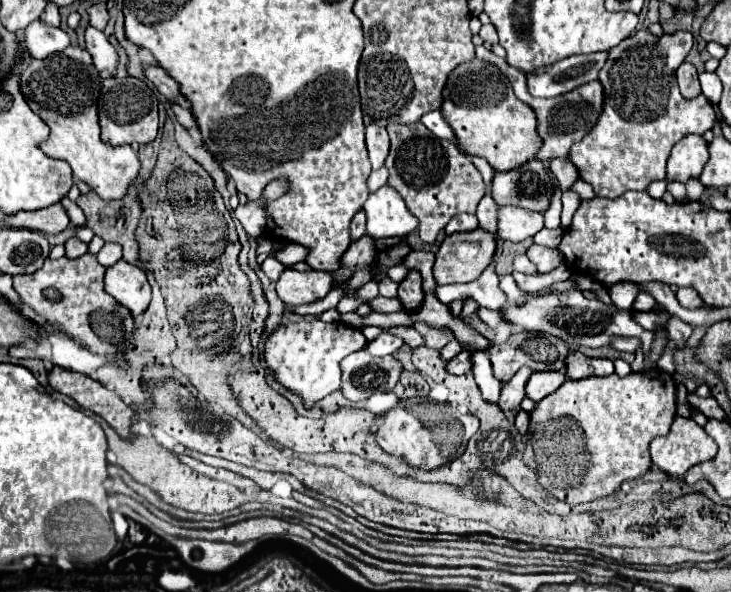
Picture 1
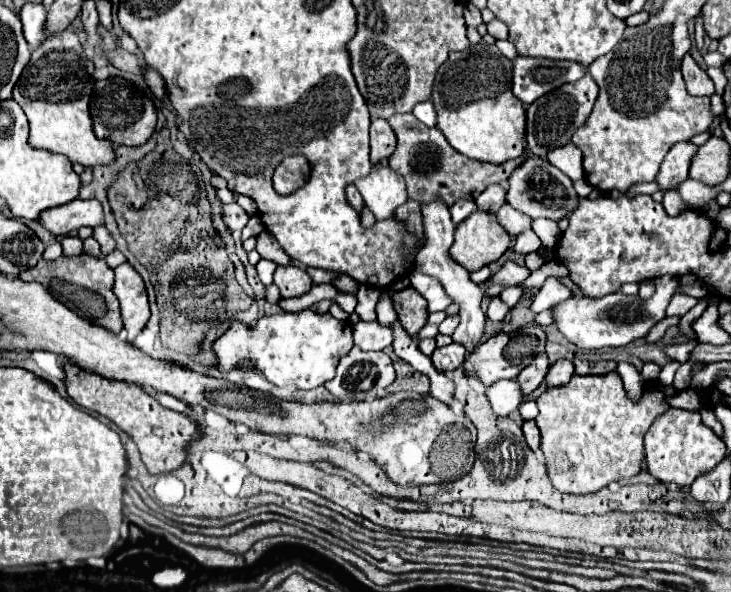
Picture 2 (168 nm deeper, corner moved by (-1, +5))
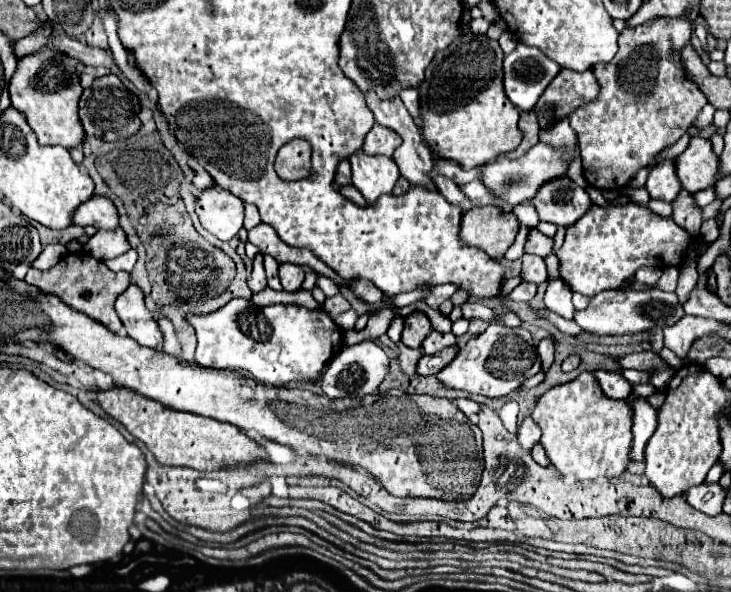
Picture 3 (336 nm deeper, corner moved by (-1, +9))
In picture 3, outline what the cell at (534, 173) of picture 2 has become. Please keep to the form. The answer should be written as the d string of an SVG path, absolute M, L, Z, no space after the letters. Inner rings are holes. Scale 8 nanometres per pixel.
M567 176L545 182L529 202L541 220L557 226L571 226L591 204L589 194Z

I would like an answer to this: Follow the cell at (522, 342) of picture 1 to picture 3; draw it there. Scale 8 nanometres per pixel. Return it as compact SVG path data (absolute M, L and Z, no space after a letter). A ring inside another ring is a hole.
M491 322L489 328L467 342L465 348L459 350L457 358L447 364L437 378L451 386L451 388L459 388L465 390L469 394L483 394L483 396L491 396L491 398L499 398L509 394L511 390L519 388L519 384L501 384L501 376L507 378L529 378L533 374L537 374L541 370L541 362L537 358L535 352L535 344L531 342L531 334L525 328L505 328L497 322Z

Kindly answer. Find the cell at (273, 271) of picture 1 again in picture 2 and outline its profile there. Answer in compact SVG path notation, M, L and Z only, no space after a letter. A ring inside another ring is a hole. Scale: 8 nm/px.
M259 260L259 264L257 264L255 268L257 268L257 274L259 274L259 278L261 278L261 282L263 282L265 286L273 284L273 272L275 272L275 268L277 268L277 264L275 264L275 262Z

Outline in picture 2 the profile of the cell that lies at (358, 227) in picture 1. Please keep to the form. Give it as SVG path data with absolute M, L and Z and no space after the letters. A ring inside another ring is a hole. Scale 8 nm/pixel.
M349 184L349 186L345 188L345 194L347 194L349 204L351 204L351 206L353 206L357 212L361 212L361 208L363 208L363 198L361 198L359 190L355 188L355 184Z

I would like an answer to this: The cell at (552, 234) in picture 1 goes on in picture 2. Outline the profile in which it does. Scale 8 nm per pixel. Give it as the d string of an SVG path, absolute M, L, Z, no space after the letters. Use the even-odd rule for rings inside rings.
M529 228L529 230L523 230L521 234L517 234L513 250L515 250L517 254L523 254L523 256L525 256L525 254L529 254L529 252L535 252L539 246L541 246L541 240L539 240L537 234Z

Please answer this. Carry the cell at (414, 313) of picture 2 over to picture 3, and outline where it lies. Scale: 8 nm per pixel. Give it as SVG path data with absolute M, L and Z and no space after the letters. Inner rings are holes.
M415 310L415 312L405 316L405 328L403 328L401 342L409 348L419 348L429 332L431 332L429 318L423 312Z

